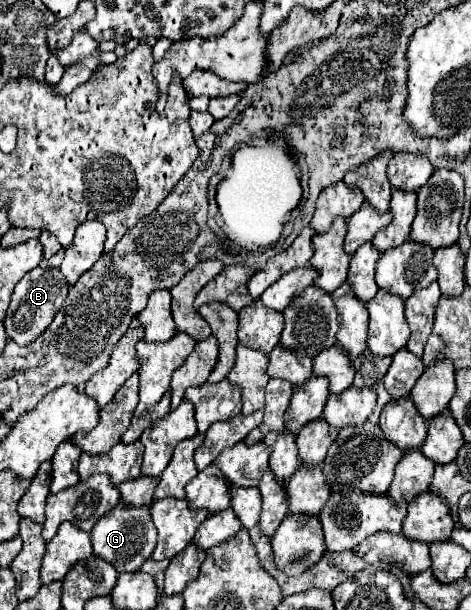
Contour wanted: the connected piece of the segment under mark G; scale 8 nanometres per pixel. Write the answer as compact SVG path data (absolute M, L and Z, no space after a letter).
M119 503L107 515L103 515L91 529L91 543L93 543L95 555L99 555L107 563L111 563L119 573L133 573L133 571L141 569L141 565L151 557L151 553L157 545L155 543L157 531L151 521L149 509L151 509L151 505L125 507L123 503Z

